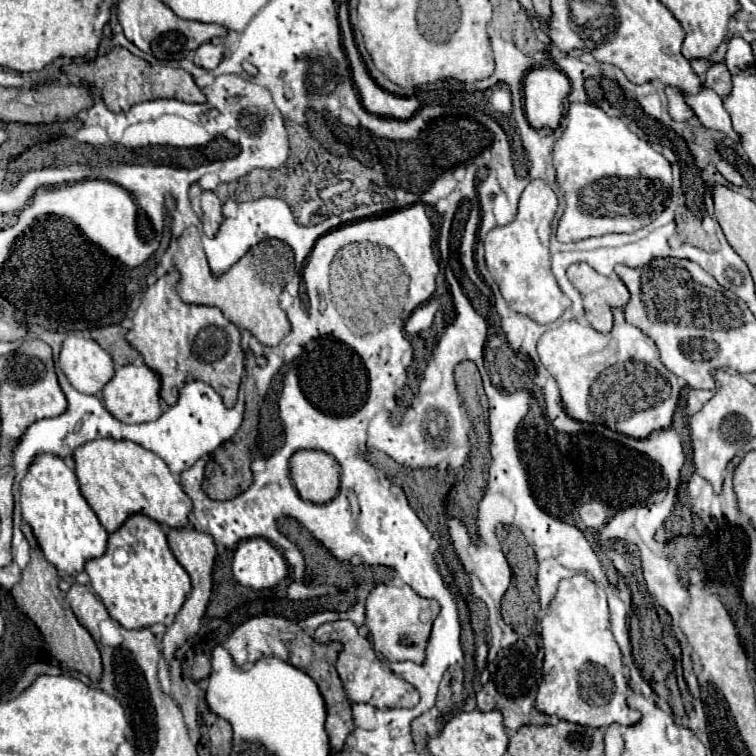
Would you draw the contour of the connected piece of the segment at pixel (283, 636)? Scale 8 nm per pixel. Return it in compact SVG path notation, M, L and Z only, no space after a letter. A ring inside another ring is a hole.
M255 616L249 618L247 622L243 622L231 636L229 642L223 644L227 648L227 652L233 656L237 666L243 666L247 662L255 662L263 656L275 656L281 658L293 666L297 666L299 670L307 672L317 684L319 690L325 698L325 706L327 706L327 734L329 734L329 742L331 742L331 750L339 752L345 744L347 734L355 728L353 726L353 718L351 718L351 702L349 696L341 684L341 678L335 670L335 660L337 654L341 650L339 642L331 642L331 644L319 644L315 642L311 636L307 636L297 622L287 620L283 616Z

